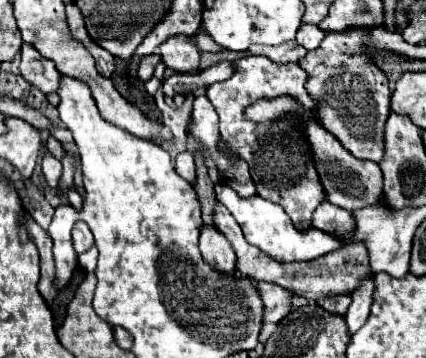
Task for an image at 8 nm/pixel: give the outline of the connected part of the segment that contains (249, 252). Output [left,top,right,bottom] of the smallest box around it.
[213,202,373,300]

